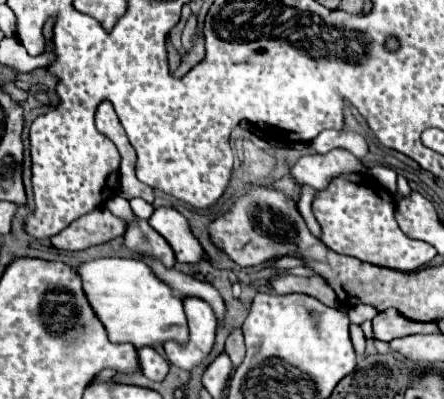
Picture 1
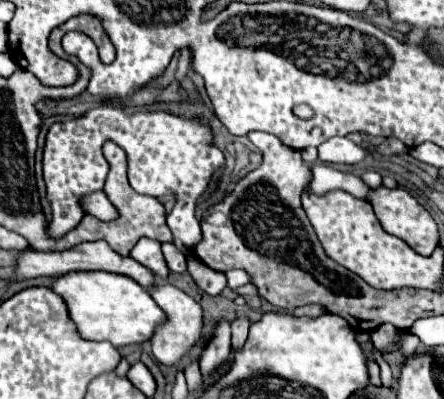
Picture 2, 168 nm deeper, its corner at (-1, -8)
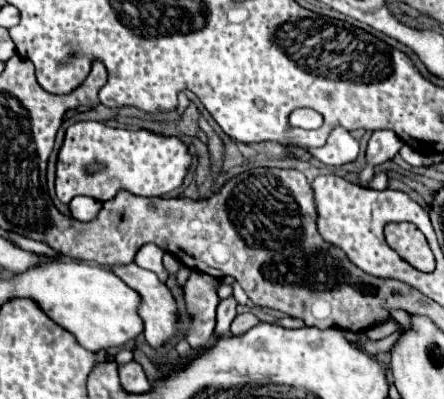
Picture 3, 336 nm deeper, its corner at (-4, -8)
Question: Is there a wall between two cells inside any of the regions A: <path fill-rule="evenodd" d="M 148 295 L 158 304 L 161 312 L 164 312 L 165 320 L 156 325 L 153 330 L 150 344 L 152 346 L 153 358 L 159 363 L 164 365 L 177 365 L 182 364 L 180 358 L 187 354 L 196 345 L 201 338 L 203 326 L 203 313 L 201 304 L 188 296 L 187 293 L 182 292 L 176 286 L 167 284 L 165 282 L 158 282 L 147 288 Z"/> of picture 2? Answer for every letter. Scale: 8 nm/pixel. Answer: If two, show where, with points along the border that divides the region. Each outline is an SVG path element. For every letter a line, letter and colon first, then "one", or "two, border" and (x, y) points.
A: one

